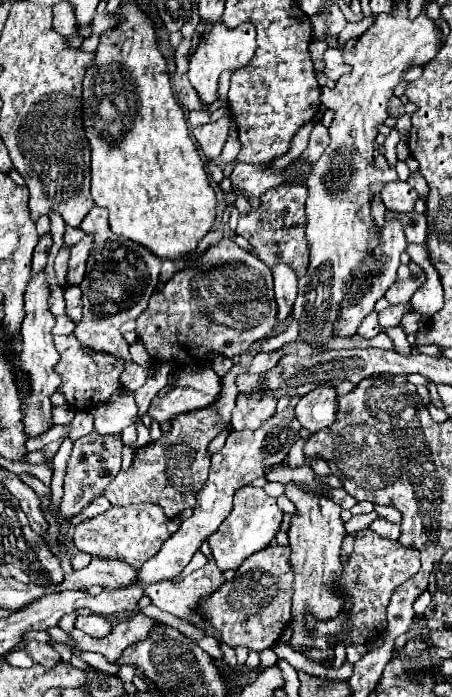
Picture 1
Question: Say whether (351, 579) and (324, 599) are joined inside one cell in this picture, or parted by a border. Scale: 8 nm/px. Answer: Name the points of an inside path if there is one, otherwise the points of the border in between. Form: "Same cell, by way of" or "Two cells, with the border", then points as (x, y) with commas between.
Two cells, with the border (343, 560), (342, 577), (339, 583), (337, 583), (337, 587), (339, 591), (341, 591), (343, 595), (346, 597)

